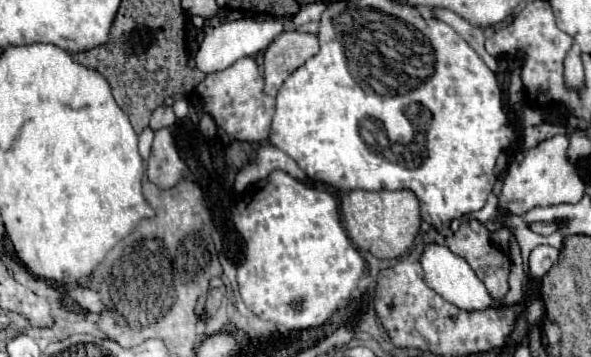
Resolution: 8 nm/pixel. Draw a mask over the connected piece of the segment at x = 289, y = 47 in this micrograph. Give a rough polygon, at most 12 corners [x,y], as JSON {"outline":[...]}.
{"outline":[[279,34],[263,56],[265,92],[317,52],[315,34]]}

